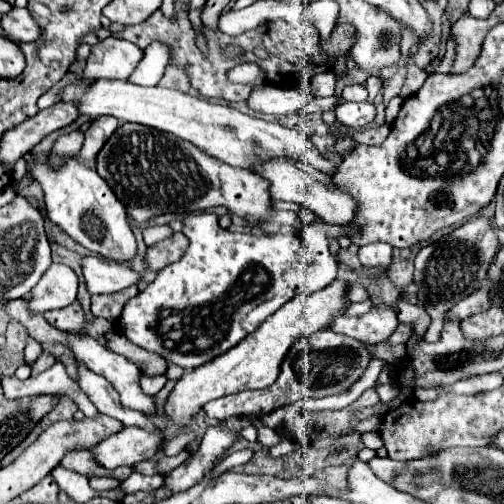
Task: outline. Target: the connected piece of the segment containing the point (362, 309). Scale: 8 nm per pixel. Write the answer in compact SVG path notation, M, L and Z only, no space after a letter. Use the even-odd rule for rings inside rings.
M369 298L369 300L365 300L365 302L351 304L351 306L347 308L345 316L363 316L365 312L369 312L369 310L371 310L371 306L373 306L373 300L371 300L371 298Z

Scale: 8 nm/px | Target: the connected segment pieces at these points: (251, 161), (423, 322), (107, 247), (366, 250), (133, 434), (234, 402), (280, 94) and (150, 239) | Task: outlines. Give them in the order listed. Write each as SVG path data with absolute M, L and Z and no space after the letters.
M83 80L79 84L73 84L73 86L67 86L67 90L63 92L63 102L67 100L73 100L79 104L79 110L81 114L87 114L87 116L93 116L93 118L99 118L99 116L113 116L117 118L119 122L137 122L137 124L143 124L143 126L151 126L151 128L157 128L157 130L163 130L163 132L171 132L175 134L177 138L183 138L187 142L193 142L195 146L199 146L199 150L211 154L213 158L219 158L221 162L227 162L229 166L235 166L235 168L243 168L243 170L251 170L255 172L255 166L259 162L269 162L273 158L281 158L281 156L287 156L287 158L295 158L295 160L301 160L301 162L307 162L309 166L315 166L315 170L327 174L327 176L335 176L337 168L333 164L333 160L325 158L323 154L319 154L319 150L313 146L313 142L281 124L275 124L275 122L265 122L265 120L259 120L259 118L253 118L253 116L247 116L235 108L229 108L229 106L223 106L223 104L213 104L209 100L203 100L203 98L197 98L197 96L189 96L189 94L183 94L179 90L171 90L171 88L161 88L161 86L151 86L151 88L145 88L145 86L137 86L137 84L131 84L127 80L97 80L89 86L83 84Z
M405 298L397 300L397 316L399 316L399 322L407 322L407 324L413 326L413 336L415 334L423 336L425 330L429 328L429 324L431 324L431 318L423 310L423 306L409 304Z
M31 152L25 154L25 160L27 160L27 166L33 170L35 180L41 184L45 192L47 216L65 234L69 234L83 248L103 258L111 258L115 262L127 262L135 258L137 242L127 220L127 210L95 170L85 168L75 158L65 160L59 170L51 170L49 160L35 162Z
M383 242L365 244L365 246L359 248L359 260L361 260L363 268L371 270L377 278L381 276L381 272L389 272L391 254L393 254L393 246L383 244Z
M125 426L117 434L111 434L103 442L95 444L91 454L99 466L115 470L119 466L135 466L141 460L153 458L159 452L161 440L163 436L159 434L151 434L135 426Z
M319 330L315 334L307 334L299 338L291 350L285 354L285 360L281 364L279 378L263 390L245 390L239 394L223 396L217 400L207 402L203 406L205 414L215 420L231 418L231 416L247 416L247 418L263 418L265 414L293 404L301 398L321 398L321 396L331 396L347 390L361 374L365 372L369 364L369 352L363 348L363 344L355 338L335 334L333 330Z
M263 86L251 92L247 98L247 106L255 112L263 114L293 114L299 112L311 100L309 86L295 86L295 88L279 88L279 86Z
M147 226L143 230L143 240L147 246L153 246L155 242L169 238L171 234L173 234L173 230L169 226Z

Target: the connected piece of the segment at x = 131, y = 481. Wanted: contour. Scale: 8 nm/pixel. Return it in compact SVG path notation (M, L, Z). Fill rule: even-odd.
M132 472L120 486L123 488L126 495L128 495L138 491L158 489L163 485L163 482L163 478L158 474L146 476L138 472Z

